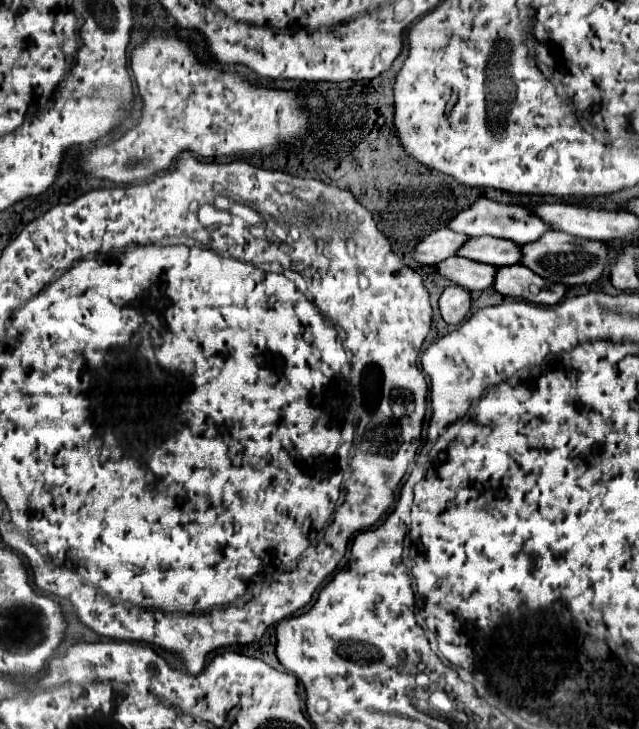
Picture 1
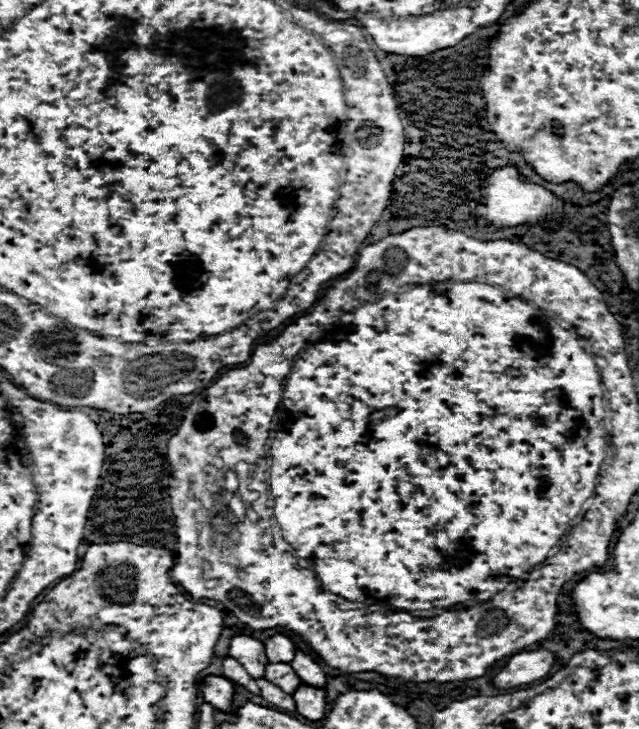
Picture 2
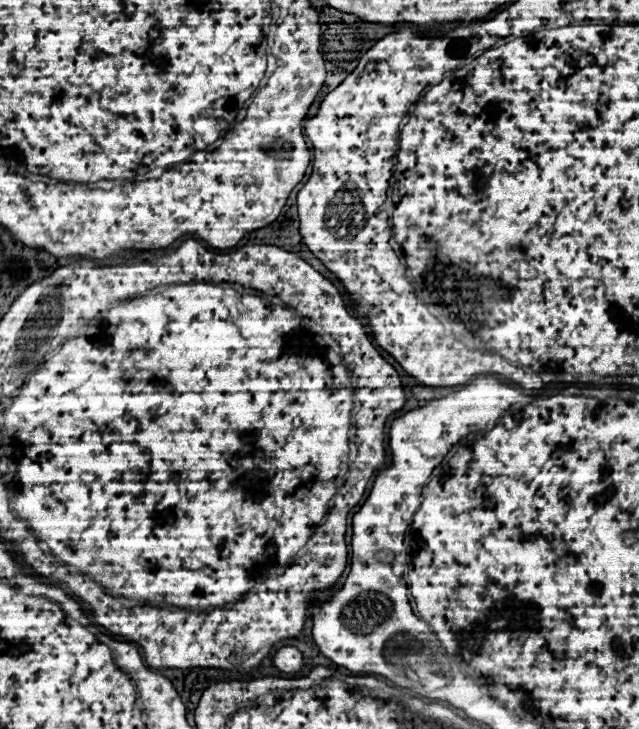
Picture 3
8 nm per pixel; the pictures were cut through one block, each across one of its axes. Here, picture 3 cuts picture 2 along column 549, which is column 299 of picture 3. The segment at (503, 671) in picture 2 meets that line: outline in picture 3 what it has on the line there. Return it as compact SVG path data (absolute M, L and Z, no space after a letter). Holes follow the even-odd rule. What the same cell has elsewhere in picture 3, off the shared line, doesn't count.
M284 646L274 654L274 666L282 672L288 672L288 674L302 672L302 668L304 668L302 652L294 646Z

